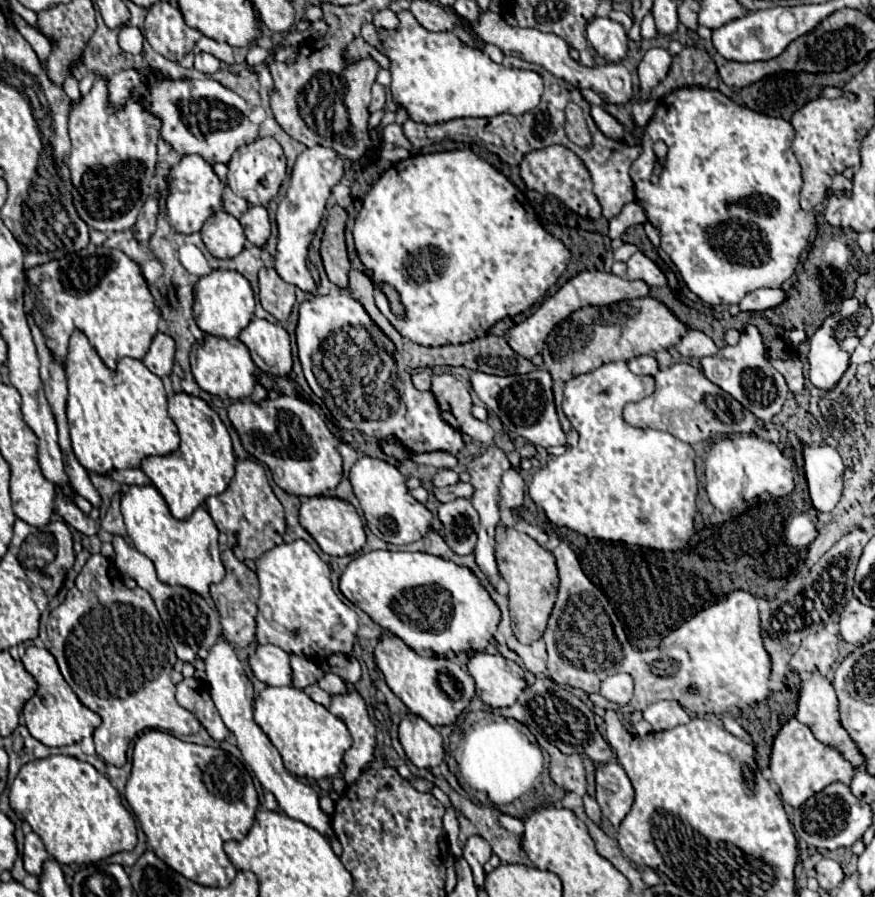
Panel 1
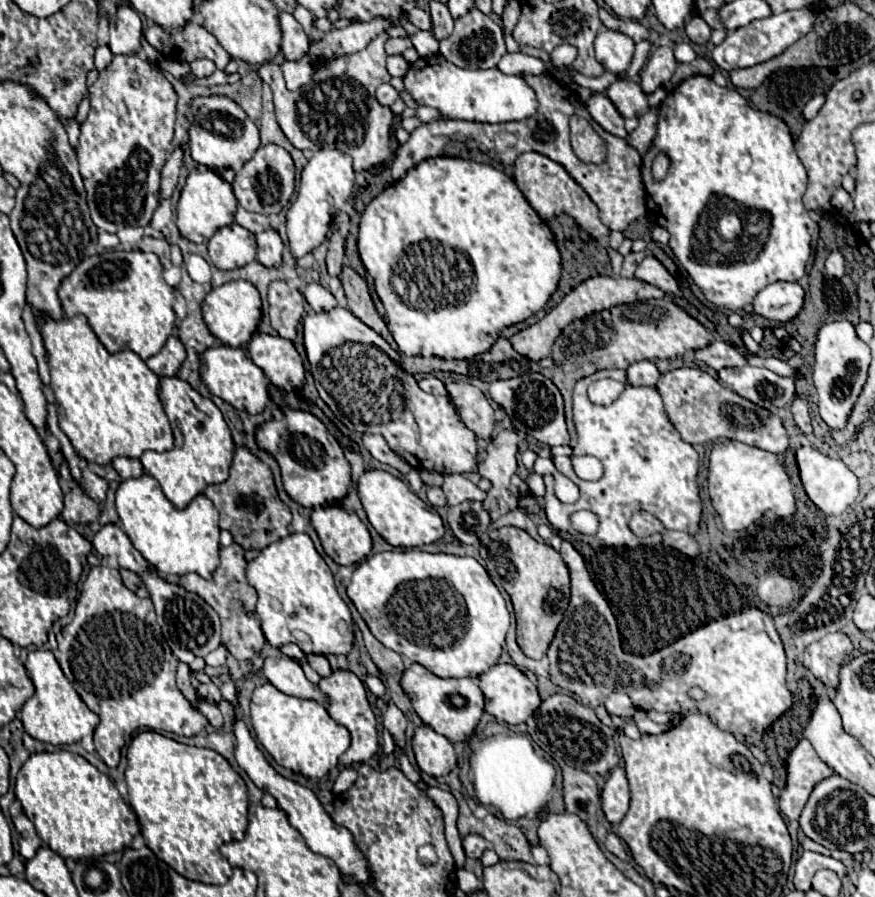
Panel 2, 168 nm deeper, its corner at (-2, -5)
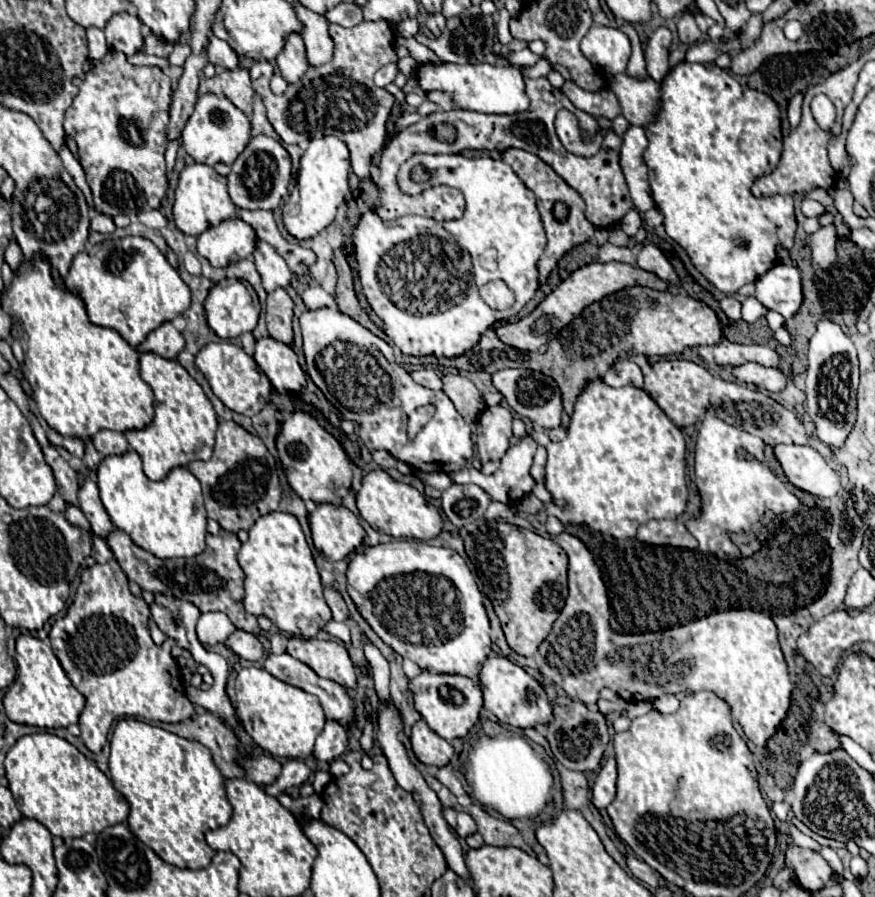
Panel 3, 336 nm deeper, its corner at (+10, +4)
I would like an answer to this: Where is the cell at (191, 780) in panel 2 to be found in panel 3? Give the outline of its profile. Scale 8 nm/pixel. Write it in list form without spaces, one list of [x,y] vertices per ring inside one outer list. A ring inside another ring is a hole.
[[[133,717],[119,719],[111,737],[109,771],[113,787],[131,805],[129,829],[147,847],[175,867],[203,869],[211,863],[215,851],[205,843],[201,825],[227,825],[233,809],[225,795],[225,779],[201,743]]]

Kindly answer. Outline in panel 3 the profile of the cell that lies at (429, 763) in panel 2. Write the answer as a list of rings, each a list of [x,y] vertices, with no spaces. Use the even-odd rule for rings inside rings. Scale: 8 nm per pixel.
[[[419,719],[411,729],[411,747],[415,757],[429,767],[445,767],[453,757],[451,743],[431,731],[423,719]]]

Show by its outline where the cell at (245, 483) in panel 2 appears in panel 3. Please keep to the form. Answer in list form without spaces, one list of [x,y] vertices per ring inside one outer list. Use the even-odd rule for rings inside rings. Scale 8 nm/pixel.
[[[221,421],[211,459],[191,461],[187,469],[203,485],[207,517],[215,519],[227,531],[249,531],[257,517],[279,509],[281,481],[277,461],[257,435],[251,435],[235,421]]]

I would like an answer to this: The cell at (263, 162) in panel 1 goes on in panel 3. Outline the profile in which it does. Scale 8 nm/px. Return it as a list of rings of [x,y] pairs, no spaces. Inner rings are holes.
[[[257,135],[249,141],[245,151],[231,165],[231,173],[227,175],[227,181],[229,181],[229,195],[237,207],[249,211],[255,209],[273,211],[281,205],[283,197],[289,191],[291,157],[277,139],[267,135]]]

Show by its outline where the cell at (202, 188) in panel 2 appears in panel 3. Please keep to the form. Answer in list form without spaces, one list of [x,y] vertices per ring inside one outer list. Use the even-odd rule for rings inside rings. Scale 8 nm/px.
[[[193,163],[187,165],[181,175],[179,175],[179,185],[175,189],[175,205],[173,205],[173,215],[175,215],[175,225],[185,233],[185,235],[201,235],[213,225],[219,225],[225,219],[231,219],[237,215],[237,207],[229,199],[227,193],[227,179],[221,177],[213,167],[203,165],[203,163]]]

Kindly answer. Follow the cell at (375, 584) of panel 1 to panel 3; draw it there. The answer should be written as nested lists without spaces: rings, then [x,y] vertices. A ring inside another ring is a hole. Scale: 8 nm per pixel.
[[[415,539],[369,547],[351,559],[347,569],[347,591],[355,601],[359,613],[369,621],[383,643],[387,643],[403,659],[415,661],[429,673],[465,675],[475,679],[487,655],[491,653],[489,619],[483,607],[481,591],[477,589],[469,567],[453,549],[435,547]]]

